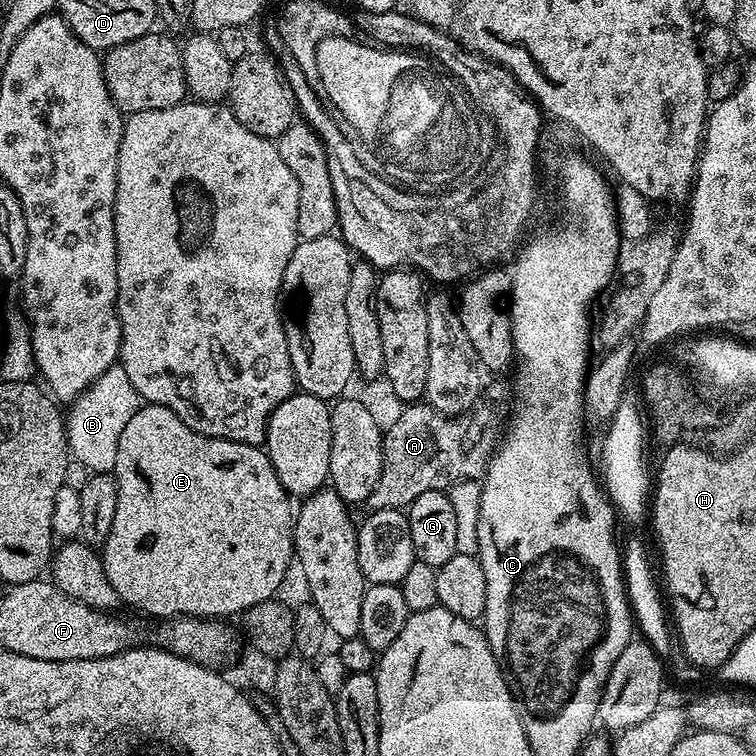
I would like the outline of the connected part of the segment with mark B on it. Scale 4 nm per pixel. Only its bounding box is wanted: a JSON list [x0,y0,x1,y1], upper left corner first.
[66,366,141,473]

